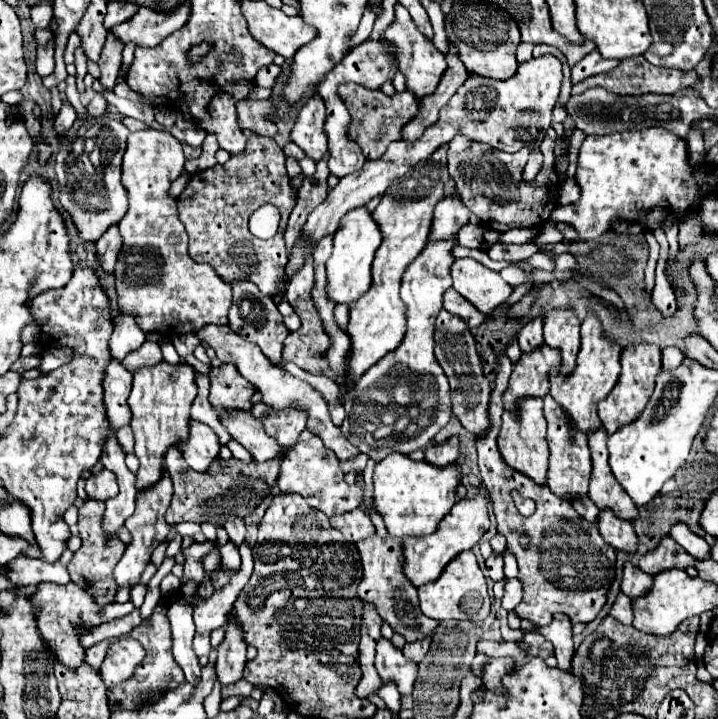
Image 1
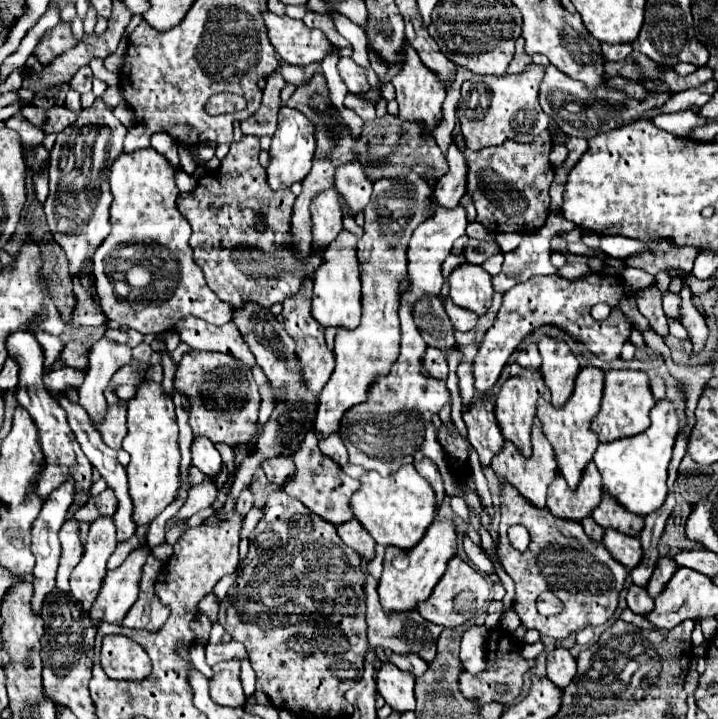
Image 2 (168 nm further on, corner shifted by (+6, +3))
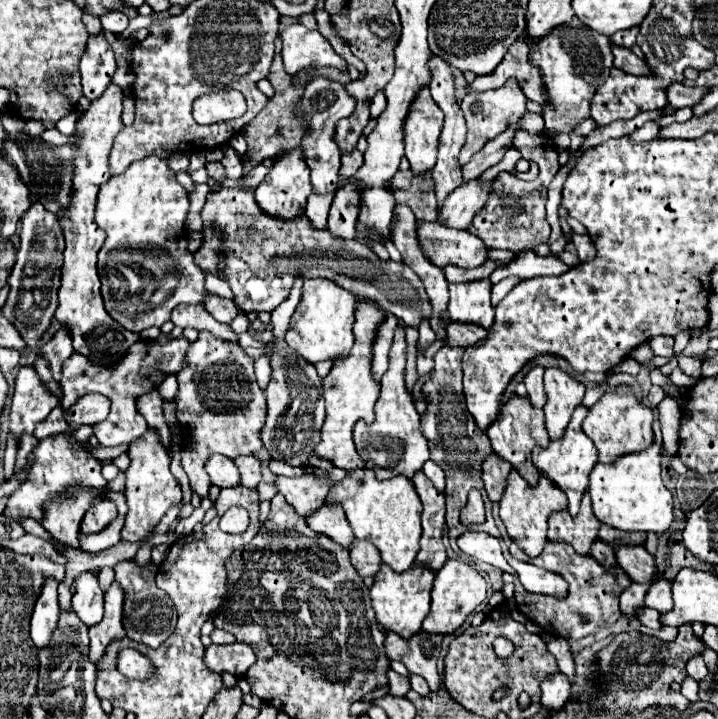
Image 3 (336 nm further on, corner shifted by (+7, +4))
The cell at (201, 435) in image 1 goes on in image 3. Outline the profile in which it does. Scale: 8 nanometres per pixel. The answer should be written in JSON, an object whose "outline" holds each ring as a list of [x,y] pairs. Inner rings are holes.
{"outline":[[[214,454],[206,462],[206,472],[210,474],[212,486],[218,486],[218,488],[236,488],[236,486],[240,486],[240,472],[238,472],[236,464],[226,456]]]}

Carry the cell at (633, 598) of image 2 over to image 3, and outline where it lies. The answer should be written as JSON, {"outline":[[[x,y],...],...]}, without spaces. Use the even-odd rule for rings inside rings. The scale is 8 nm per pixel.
{"outline":[[[640,608],[640,610],[638,610],[638,620],[640,620],[644,626],[656,628],[656,630],[662,626],[662,624],[660,624],[660,614],[654,612],[652,608]]]}

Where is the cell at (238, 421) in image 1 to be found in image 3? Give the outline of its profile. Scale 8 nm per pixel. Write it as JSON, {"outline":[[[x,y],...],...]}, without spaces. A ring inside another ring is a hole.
{"outline":[[[332,468],[328,472],[326,480],[316,480],[314,476],[308,476],[308,474],[304,474],[302,478],[278,476],[276,484],[278,484],[280,494],[288,500],[288,504],[294,506],[298,516],[306,518],[306,516],[310,516],[310,512],[316,512],[324,504],[330,484],[340,482],[344,476],[346,476],[344,470]]]}

